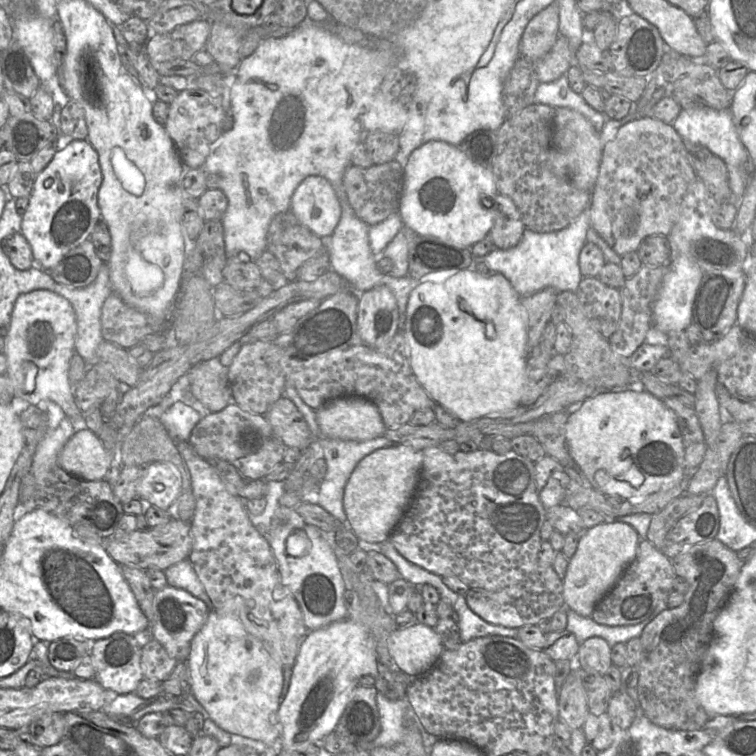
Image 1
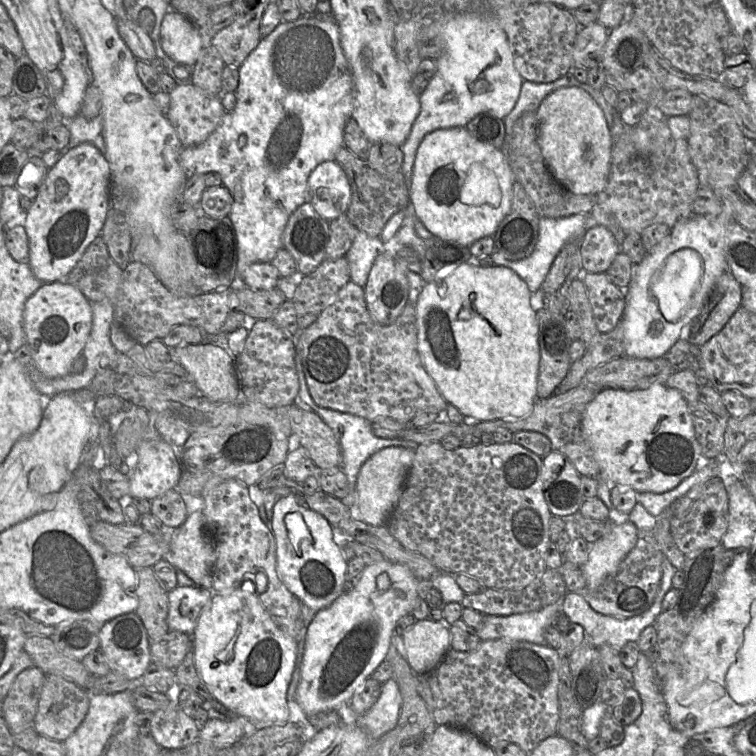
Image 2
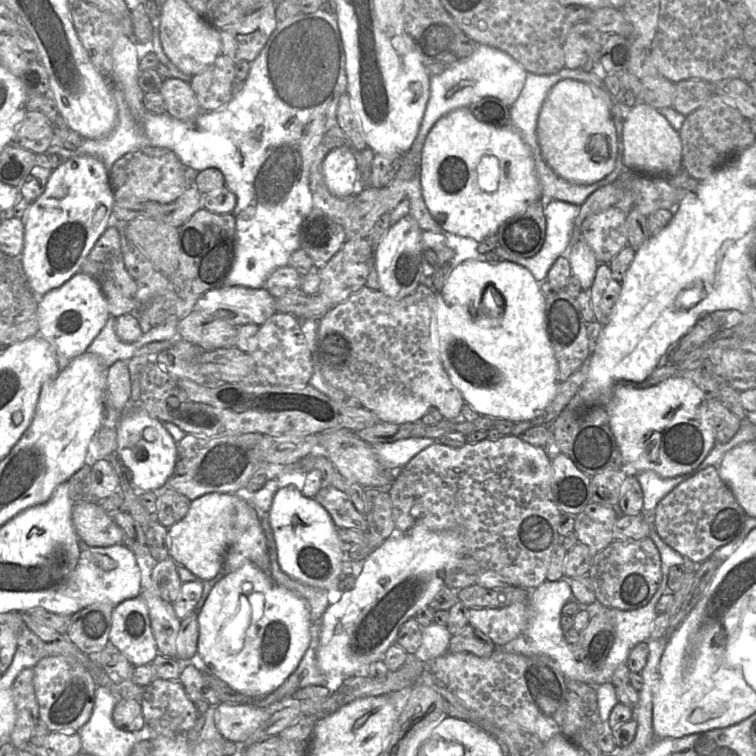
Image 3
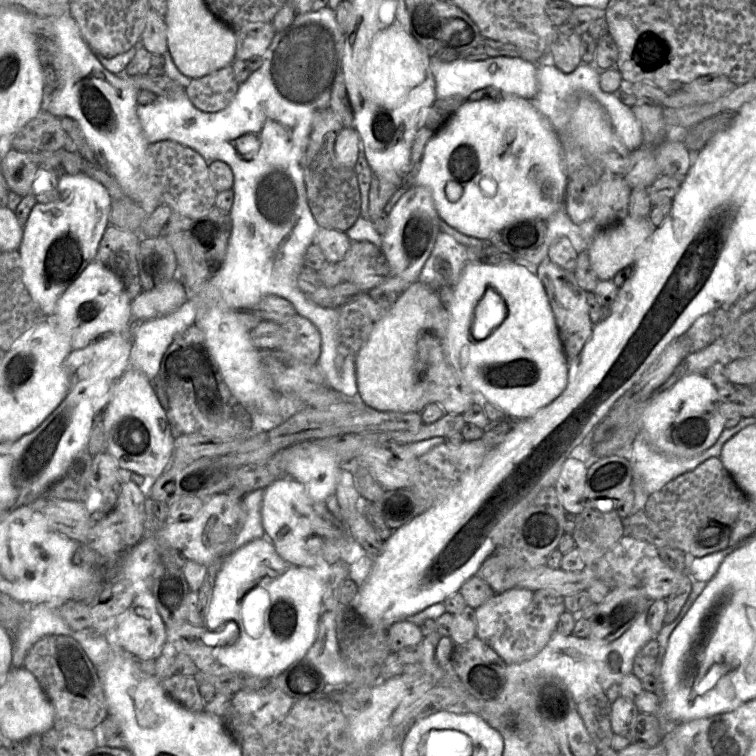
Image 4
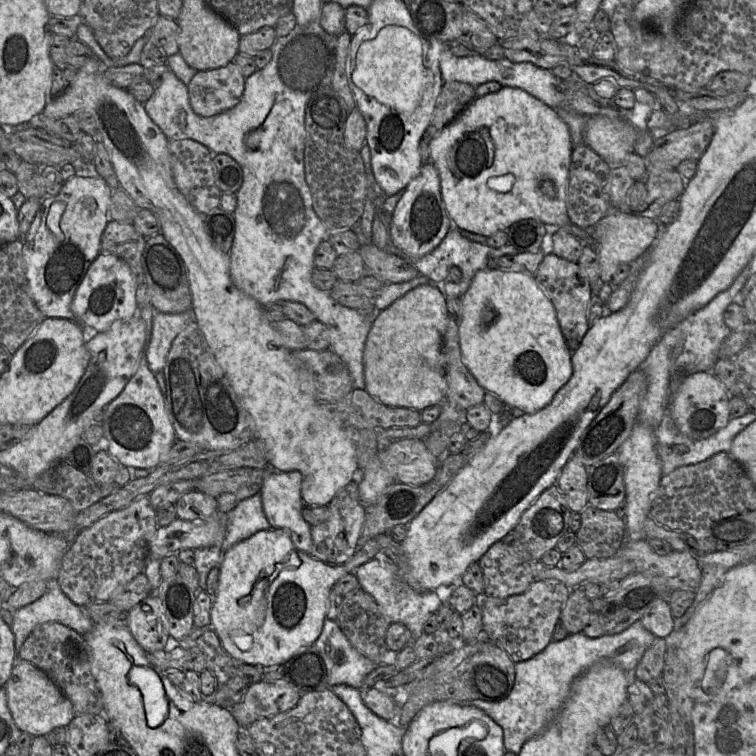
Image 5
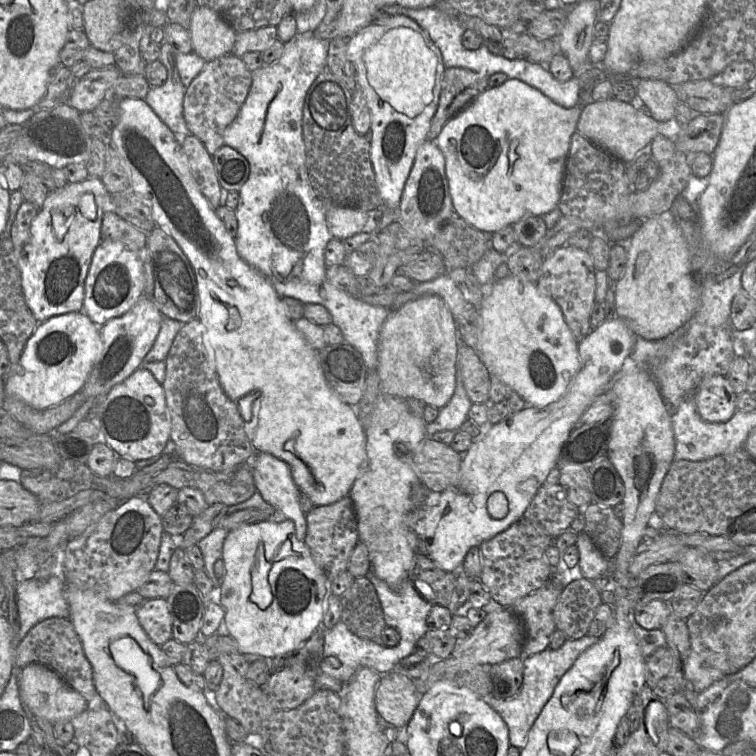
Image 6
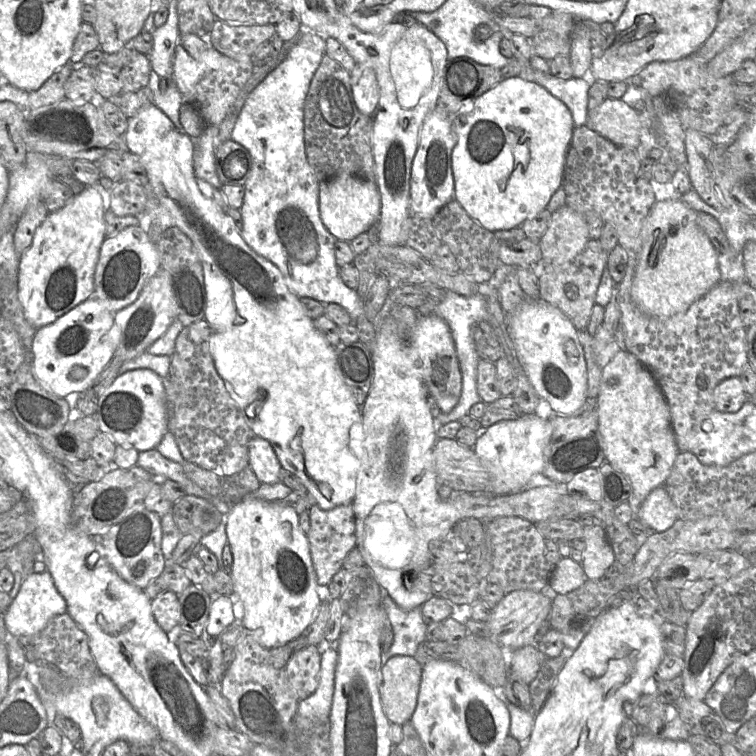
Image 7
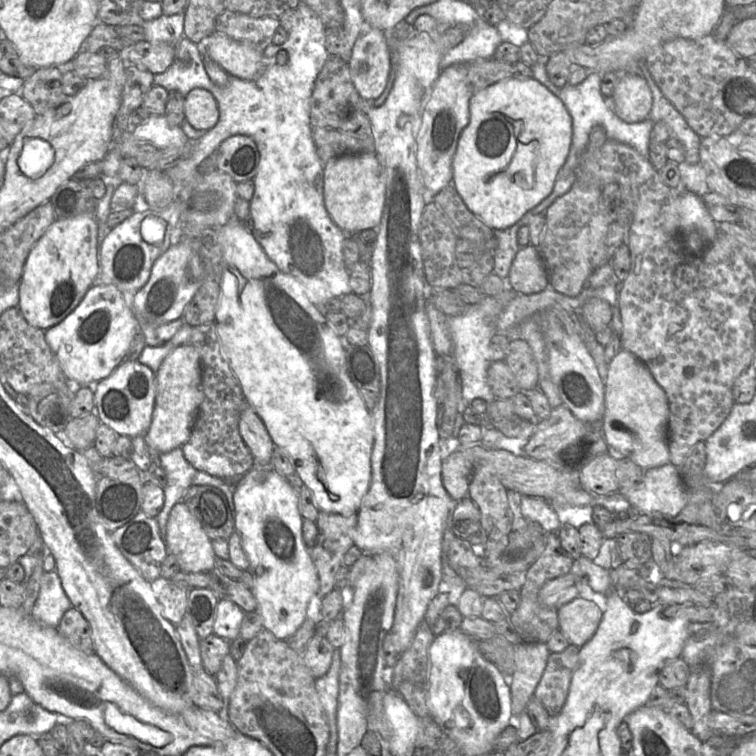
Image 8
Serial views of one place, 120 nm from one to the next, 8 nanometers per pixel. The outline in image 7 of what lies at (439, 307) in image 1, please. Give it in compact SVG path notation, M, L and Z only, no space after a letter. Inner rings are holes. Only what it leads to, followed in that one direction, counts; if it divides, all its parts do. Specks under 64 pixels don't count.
M526 300L508 317L508 334L518 360L539 398L546 400L553 414L572 415L587 404L587 371L578 329L555 306L542 300Z

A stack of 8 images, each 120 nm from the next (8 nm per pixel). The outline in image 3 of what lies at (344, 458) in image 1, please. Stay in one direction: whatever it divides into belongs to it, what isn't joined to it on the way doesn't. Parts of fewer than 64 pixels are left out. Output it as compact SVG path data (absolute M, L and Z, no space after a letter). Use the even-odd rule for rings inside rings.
M411 437L372 446L378 460L389 470L397 472L421 450L436 441L428 437Z

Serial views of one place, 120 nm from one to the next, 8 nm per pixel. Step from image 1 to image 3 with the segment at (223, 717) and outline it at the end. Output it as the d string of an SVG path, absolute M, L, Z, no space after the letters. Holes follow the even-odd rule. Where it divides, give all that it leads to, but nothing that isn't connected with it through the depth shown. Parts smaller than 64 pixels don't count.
M251 562L225 573L197 612L197 659L230 687L249 696L263 696L276 690L296 669L311 640L311 619L305 600L276 584Z

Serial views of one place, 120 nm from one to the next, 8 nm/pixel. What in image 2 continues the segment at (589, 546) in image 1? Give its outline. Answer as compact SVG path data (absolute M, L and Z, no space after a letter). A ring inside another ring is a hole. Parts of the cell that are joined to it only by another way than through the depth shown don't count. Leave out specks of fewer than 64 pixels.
M630 521L614 524L606 535L591 545L587 561L580 567L586 591L596 589L613 574L635 546L639 530Z

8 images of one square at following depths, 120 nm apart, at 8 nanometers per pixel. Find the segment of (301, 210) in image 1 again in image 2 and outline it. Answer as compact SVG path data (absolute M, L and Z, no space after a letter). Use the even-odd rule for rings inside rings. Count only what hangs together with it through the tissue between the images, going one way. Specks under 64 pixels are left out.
M336 160L319 164L308 178L308 202L325 220L344 214L351 200L348 178Z

